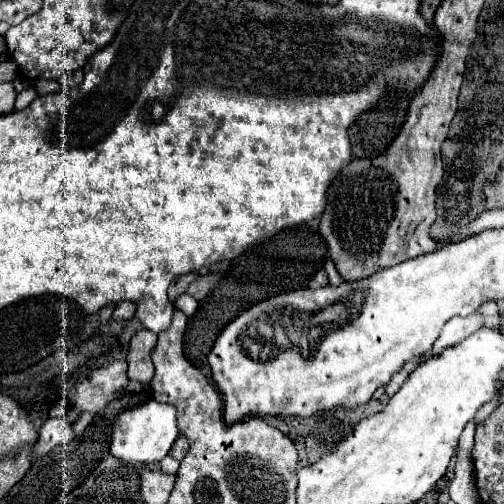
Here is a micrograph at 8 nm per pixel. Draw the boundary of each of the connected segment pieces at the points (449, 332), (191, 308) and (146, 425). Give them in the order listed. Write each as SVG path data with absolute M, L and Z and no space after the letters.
M478 312L470 314L470 316L456 316L452 320L446 322L444 330L440 332L438 340L432 346L432 356L440 356L446 348L456 346L458 342L462 342L466 336L474 334L478 328L482 328L482 324L486 322L486 318L482 318Z
M180 294L174 304L176 304L176 308L178 308L180 312L184 312L186 316L192 316L192 314L196 312L196 308L198 308L198 302L196 302L192 296L188 296L188 294Z
M148 400L136 408L124 410L112 422L112 438L110 438L110 452L130 464L148 464L160 462L168 450L172 448L174 440L178 438L176 428L176 408L170 404L160 404L156 400Z

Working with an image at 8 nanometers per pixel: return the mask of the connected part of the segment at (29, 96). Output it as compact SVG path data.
M26 86L18 96L16 96L16 110L22 110L26 106L30 106L34 100L38 98L38 92L34 90L34 86Z

